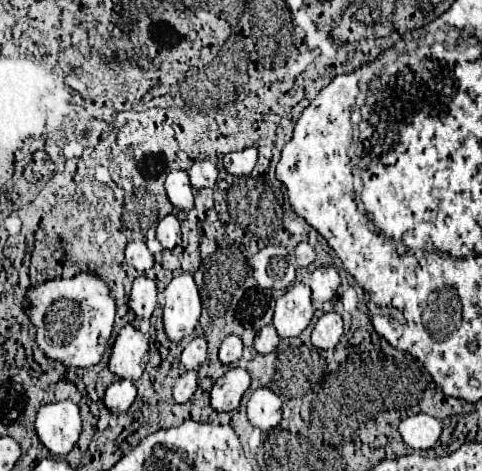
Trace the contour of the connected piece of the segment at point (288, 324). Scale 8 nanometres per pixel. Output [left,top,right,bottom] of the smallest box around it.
[272,283,314,337]

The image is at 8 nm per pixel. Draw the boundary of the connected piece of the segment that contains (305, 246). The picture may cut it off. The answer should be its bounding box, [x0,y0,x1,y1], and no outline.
[294,241,316,267]

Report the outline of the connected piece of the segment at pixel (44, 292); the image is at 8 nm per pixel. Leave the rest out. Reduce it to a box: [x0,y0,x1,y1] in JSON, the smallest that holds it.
[28,271,116,367]

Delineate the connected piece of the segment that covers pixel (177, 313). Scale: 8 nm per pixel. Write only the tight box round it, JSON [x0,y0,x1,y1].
[164,271,202,341]

